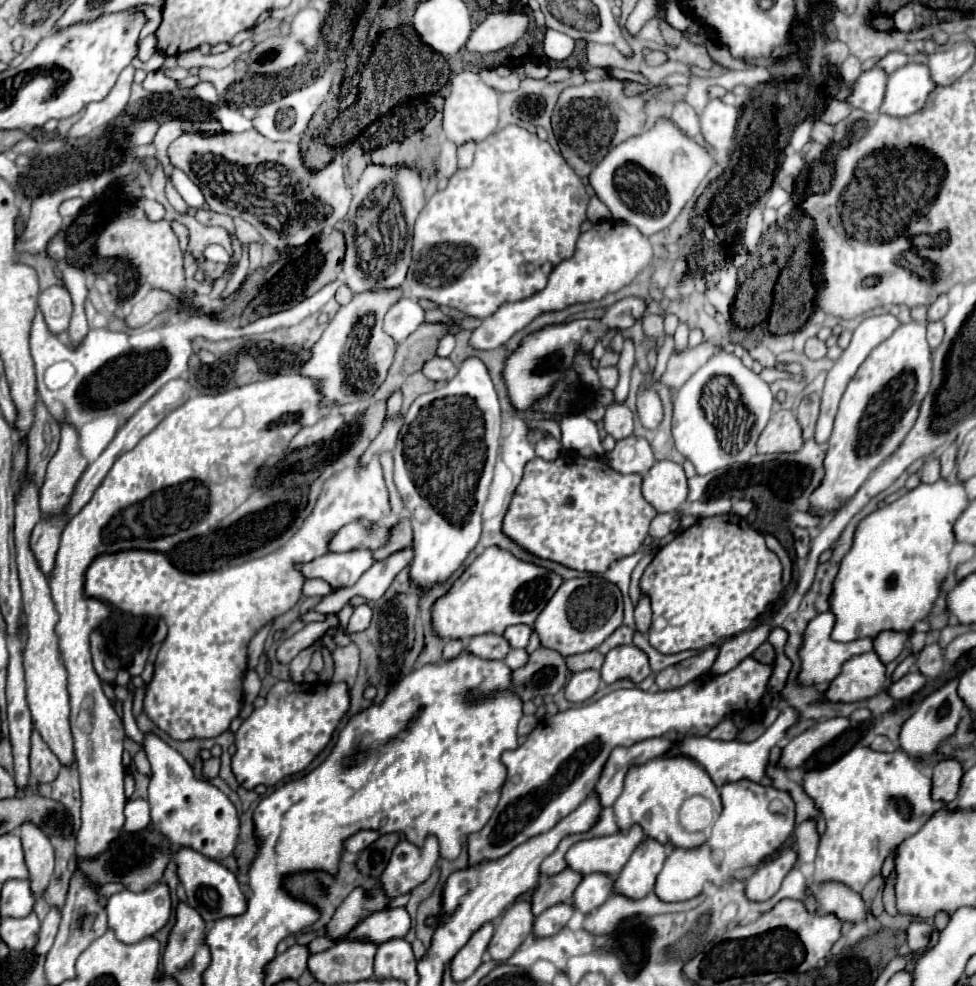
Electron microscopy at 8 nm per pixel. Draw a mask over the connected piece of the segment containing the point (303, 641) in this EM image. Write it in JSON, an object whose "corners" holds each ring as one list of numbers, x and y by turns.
{"corners":[[326,614,326,618,322,622,308,622,300,632,296,632,294,636,286,638,280,646,278,646,278,660,282,664,288,664,298,652,306,650,308,646,316,644,320,638,326,636,326,632,330,628,340,628,340,620,336,614]]}

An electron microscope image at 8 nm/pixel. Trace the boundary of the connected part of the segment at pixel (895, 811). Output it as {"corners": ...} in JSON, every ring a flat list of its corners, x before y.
{"corners":[[854,746,828,768,806,772,804,790,826,820,826,834,820,838,810,892,828,880,844,882,860,892,864,884,880,872,890,852,894,852,906,836,914,836,936,812,938,806,930,798,930,788,932,780,924,774,924,768,918,768,902,750,886,754]]}

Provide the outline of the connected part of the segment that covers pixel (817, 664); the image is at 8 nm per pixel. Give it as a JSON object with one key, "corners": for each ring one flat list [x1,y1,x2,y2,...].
{"corners":[[828,610,828,612,822,612,818,614,806,628,806,634,804,634,804,646,800,650,800,658,802,658,802,672,800,672,800,682,810,686,810,684,818,684,818,682,830,682,834,680,840,670,842,670,842,664,846,660,850,660,852,656,856,654,864,654,864,652,870,652,874,648,874,640,870,638,862,638,862,640,854,640,854,642,848,642,848,644,842,644,842,642,834,642,830,638,830,632,834,628,834,614]]}

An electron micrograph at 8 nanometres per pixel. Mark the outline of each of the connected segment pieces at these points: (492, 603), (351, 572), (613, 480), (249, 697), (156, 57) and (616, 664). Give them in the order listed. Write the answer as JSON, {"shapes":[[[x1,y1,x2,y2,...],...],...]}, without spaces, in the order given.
{"shapes":[[[486,548,486,552,480,554,470,564,470,568,452,584,450,592,434,604,434,630,444,640,464,640,486,632,504,634,504,630,514,624,532,626,562,582,562,576,534,562,524,562,508,550]],[[362,548,342,554,330,552,308,564,300,564,298,568,304,572,306,578,322,578,332,588,342,588,352,586,372,564,374,564,372,552]],[[562,452,554,462,534,458,526,464,524,478,504,518,504,532,538,558,554,560,580,572,602,574,614,560,630,556,642,546,654,516,656,510,642,496,642,476,614,472,606,460,590,460,576,452]],[[248,670,244,676,244,700,252,704,260,692,260,678,254,670]],[[156,52,147,62,142,63,140,62,131,62,131,64,137,69,137,66,140,69,145,70,146,72,151,72,151,71,157,71,159,70,164,61,165,61,165,56,163,54,159,54,160,52]],[[634,644,612,648,606,654,600,670,606,684,616,682,618,678,632,678,634,682,642,682,650,672,652,670,648,664,648,656]]]}

